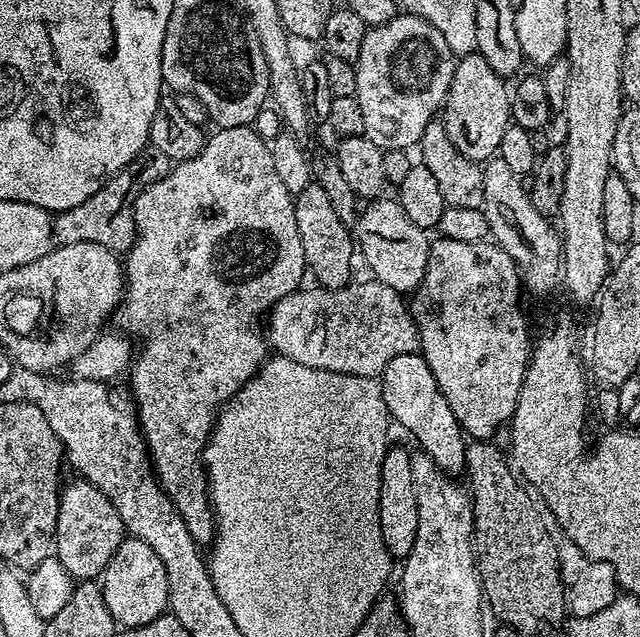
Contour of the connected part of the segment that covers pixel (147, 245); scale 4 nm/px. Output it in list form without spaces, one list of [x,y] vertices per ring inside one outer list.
[[[241,125],[240,127],[228,127],[227,129],[218,129],[211,132],[206,138],[206,146],[199,151],[196,156],[187,161],[179,161],[177,164],[171,168],[170,172],[166,174],[165,177],[159,177],[156,183],[151,185],[146,185],[135,196],[132,204],[134,206],[134,228],[138,231],[138,237],[134,240],[134,245],[130,248],[129,253],[125,254],[124,257],[124,292],[122,295],[122,300],[118,302],[118,307],[116,310],[116,321],[118,317],[117,328],[121,330],[123,334],[129,335],[131,338],[136,339],[142,344],[142,350],[135,352],[132,357],[132,364],[128,370],[128,378],[130,377],[130,390],[128,390],[129,396],[132,398],[135,406],[136,412],[138,414],[138,423],[142,431],[142,436],[146,439],[146,447],[150,455],[150,460],[154,467],[154,472],[158,478],[159,483],[162,485],[162,489],[169,495],[172,499],[172,503],[176,507],[176,511],[184,519],[184,523],[188,527],[188,531],[192,535],[192,539],[197,541],[199,546],[206,547],[211,544],[214,540],[214,510],[210,507],[210,495],[208,492],[208,482],[206,480],[206,470],[204,468],[204,450],[206,447],[206,442],[210,439],[210,433],[214,429],[215,420],[220,412],[219,407],[226,404],[231,397],[234,396],[234,392],[242,388],[244,383],[248,383],[257,375],[259,369],[262,367],[263,361],[267,360],[268,357],[268,345],[264,340],[264,325],[263,317],[269,314],[271,307],[277,303],[280,299],[284,299],[284,295],[293,293],[295,289],[299,288],[303,284],[302,273],[307,272],[306,260],[304,259],[304,247],[300,243],[300,231],[296,227],[296,211],[294,210],[294,197],[288,191],[288,187],[284,187],[284,183],[276,175],[276,167],[272,167],[272,155],[270,154],[270,146],[264,138],[253,129],[253,127],[248,125]]]

